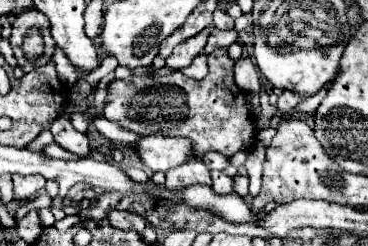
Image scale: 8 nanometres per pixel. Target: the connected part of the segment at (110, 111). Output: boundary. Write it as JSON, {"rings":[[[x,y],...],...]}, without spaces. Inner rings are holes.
{"rings":[[[215,49],[215,53],[211,53],[207,59],[209,59],[209,73],[201,81],[189,79],[189,77],[181,75],[179,71],[175,71],[167,77],[129,75],[127,79],[115,79],[109,85],[105,117],[109,121],[119,123],[125,129],[135,131],[137,135],[187,137],[187,139],[195,141],[195,149],[199,149],[199,153],[219,151],[225,157],[231,157],[237,151],[245,151],[255,139],[255,125],[253,125],[253,121],[249,117],[249,109],[247,109],[247,93],[235,85],[233,61],[229,59],[225,49]]]}

